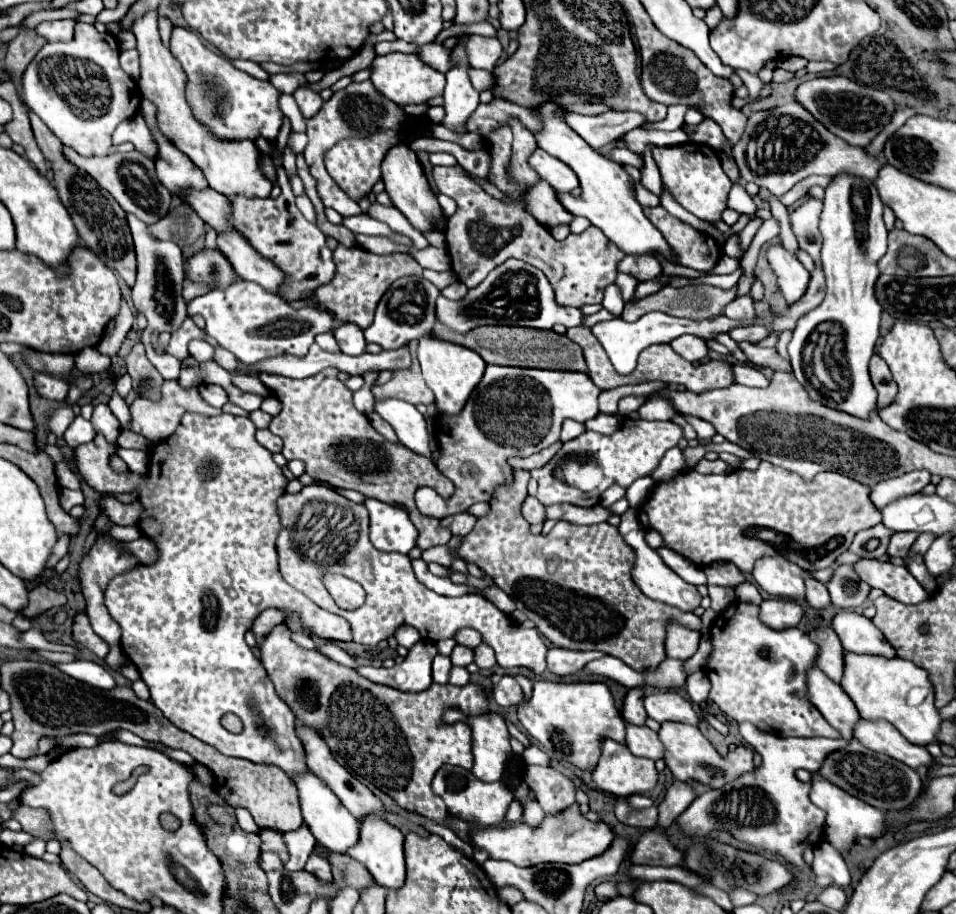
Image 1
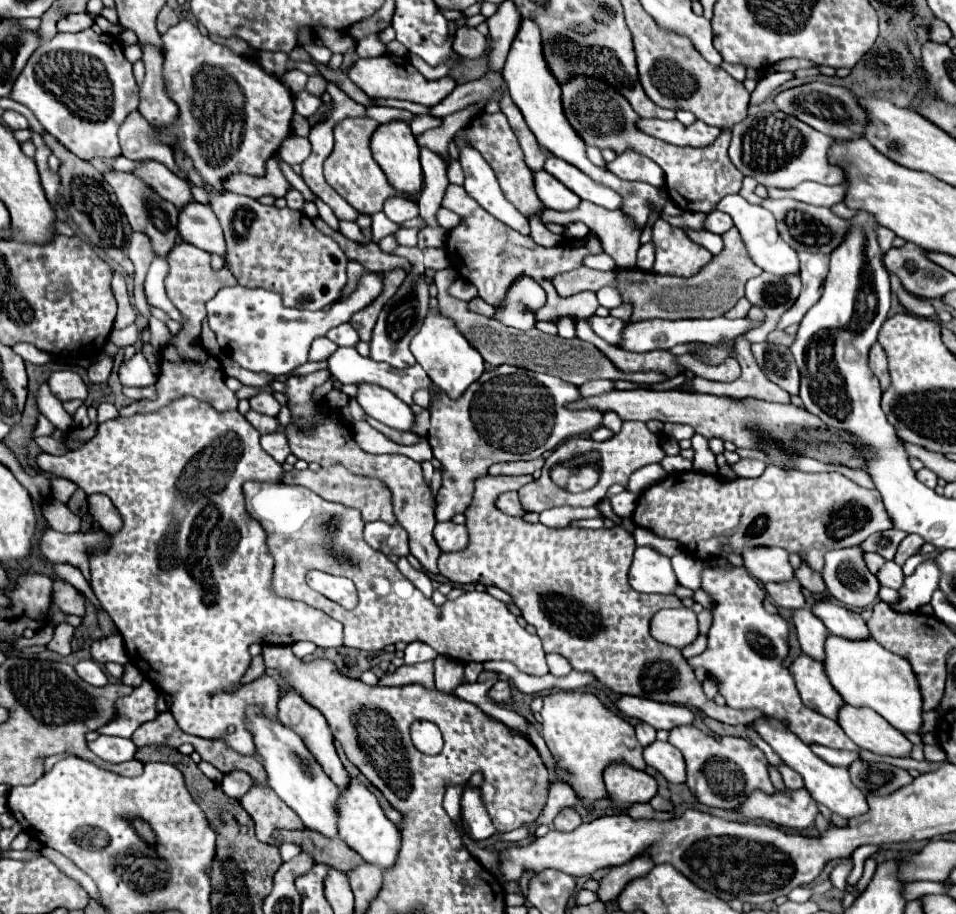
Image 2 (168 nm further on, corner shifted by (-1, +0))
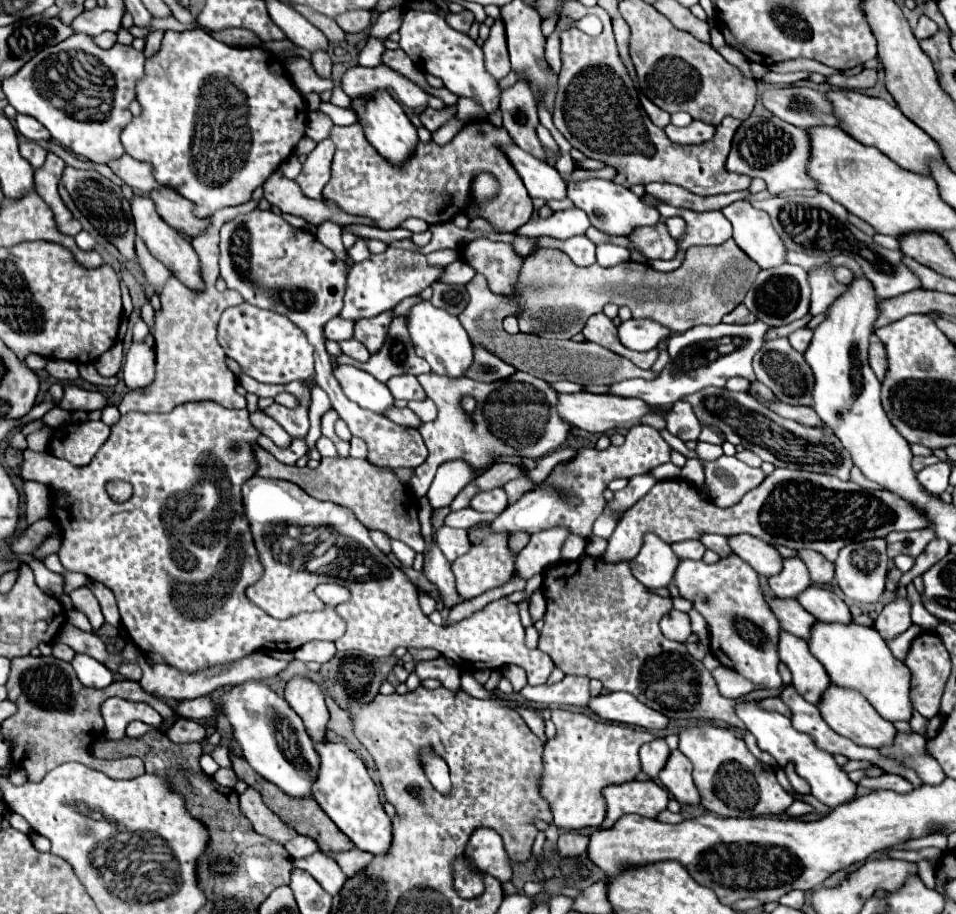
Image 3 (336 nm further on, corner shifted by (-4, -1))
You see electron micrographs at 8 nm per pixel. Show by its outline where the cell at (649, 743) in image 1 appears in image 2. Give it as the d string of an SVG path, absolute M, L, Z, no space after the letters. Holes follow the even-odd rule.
M653 742L643 750L645 762L655 768L663 778L671 784L683 784L685 782L685 760L681 752L671 746L669 742Z

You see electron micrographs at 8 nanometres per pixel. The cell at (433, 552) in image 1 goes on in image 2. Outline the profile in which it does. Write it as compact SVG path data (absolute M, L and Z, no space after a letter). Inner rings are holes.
M481 476L475 480L475 494L471 506L465 510L465 526L469 532L469 548L465 552L449 552L439 556L441 574L453 584L483 584L497 586L515 598L515 604L523 612L527 624L537 628L537 636L543 642L547 654L555 652L569 660L573 670L593 674L603 686L617 694L641 696L647 700L663 704L693 706L703 710L709 718L723 724L749 724L763 716L757 710L737 710L729 706L719 706L713 700L707 700L697 680L693 668L689 668L681 650L657 642L649 634L649 622L657 610L663 608L681 608L677 596L661 594L641 594L629 584L629 566L635 552L635 540L629 530L615 526L611 530L587 530L587 528L563 528L555 530L543 524L527 524L521 518L505 516L495 508L495 498L507 490L519 490L529 484L531 476Z

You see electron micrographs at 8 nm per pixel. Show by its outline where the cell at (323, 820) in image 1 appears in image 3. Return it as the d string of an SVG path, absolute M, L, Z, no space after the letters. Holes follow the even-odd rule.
M260 681L236 685L220 703L250 767L294 799L312 797L312 785L320 771L320 757L300 717L288 707L288 703Z

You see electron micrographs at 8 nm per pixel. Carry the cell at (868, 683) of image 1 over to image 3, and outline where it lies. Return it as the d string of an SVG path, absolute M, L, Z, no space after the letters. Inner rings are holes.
M816 623L808 641L812 655L824 665L830 681L844 689L862 693L886 721L910 721L914 703L910 699L910 669L892 655L880 633L866 625Z

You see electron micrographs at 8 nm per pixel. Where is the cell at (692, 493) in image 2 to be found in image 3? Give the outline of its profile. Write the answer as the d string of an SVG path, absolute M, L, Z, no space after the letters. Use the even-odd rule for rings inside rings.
M774 469L756 489L746 493L740 503L726 509L718 507L708 497L702 497L702 493L688 481L658 481L652 487L652 491L648 491L640 501L636 501L636 505L632 505L622 515L612 537L608 539L608 549L604 553L604 559L606 561L634 559L644 543L646 533L654 533L666 543L700 539L706 533L718 533L724 537L748 533L762 539L768 545L786 545L794 551L814 549L834 563L838 557L838 551L850 543L858 543L872 537L886 537L892 531L914 531L914 529L924 529L924 519L918 517L912 505L908 505L906 501L900 501L900 497L896 497L894 493L868 491L852 481L842 481L826 473L812 473L812 471L802 471L802 469Z

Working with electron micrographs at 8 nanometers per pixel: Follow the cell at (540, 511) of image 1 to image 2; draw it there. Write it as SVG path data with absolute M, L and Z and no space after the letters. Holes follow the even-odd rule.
M505 492L497 498L497 508L501 508L501 512L509 514L509 516L523 516L525 510L519 504L519 496L517 492Z

